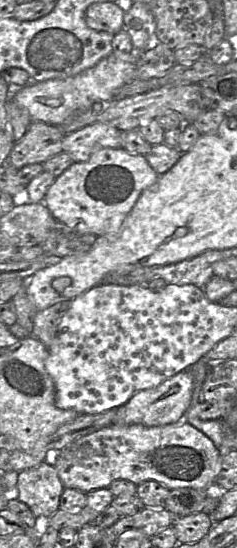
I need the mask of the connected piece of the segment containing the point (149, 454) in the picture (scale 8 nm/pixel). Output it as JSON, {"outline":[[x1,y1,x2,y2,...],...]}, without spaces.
{"outline":[[183,420,152,427,112,424,77,438,48,461,55,466,65,488,85,494,108,488,117,479,129,480,137,486,145,481,156,481,169,490,183,487,206,490,216,483,221,455,213,441]]}

